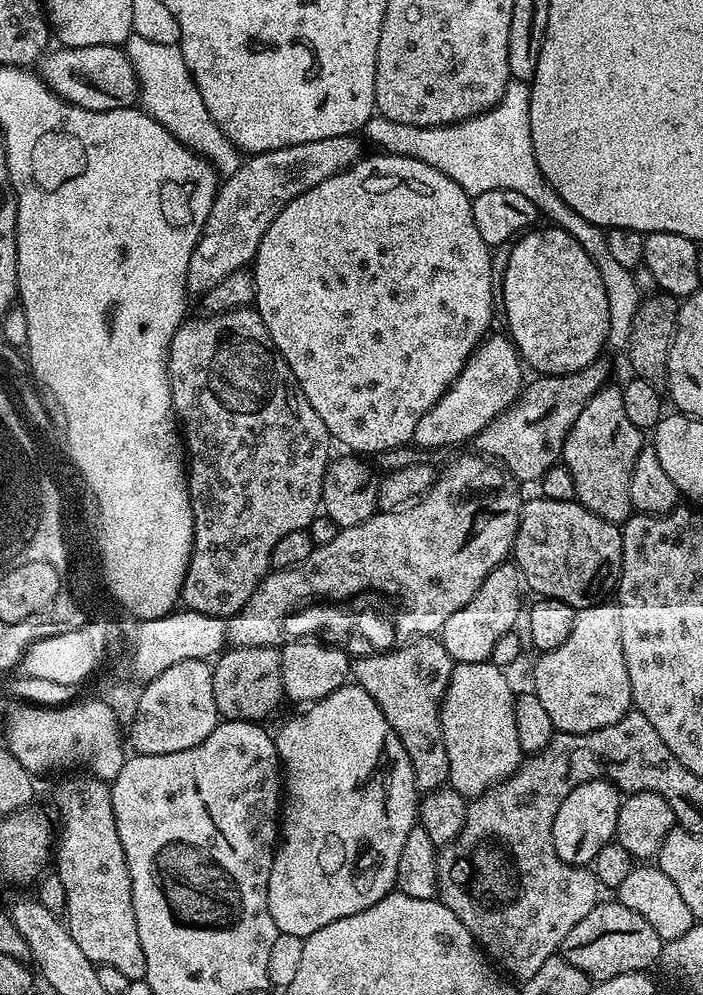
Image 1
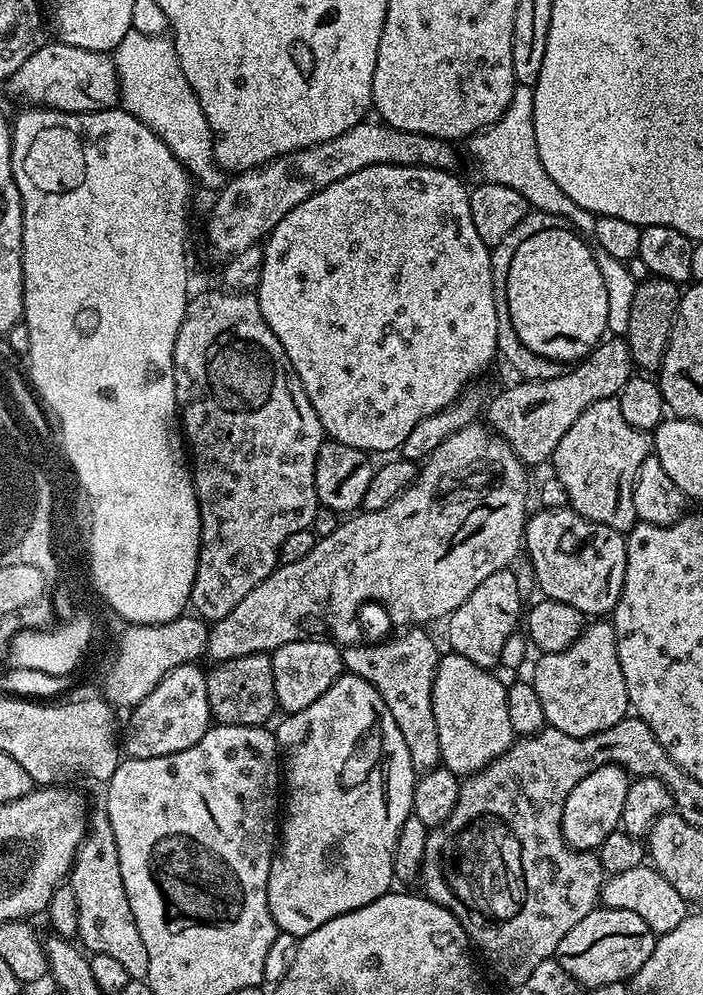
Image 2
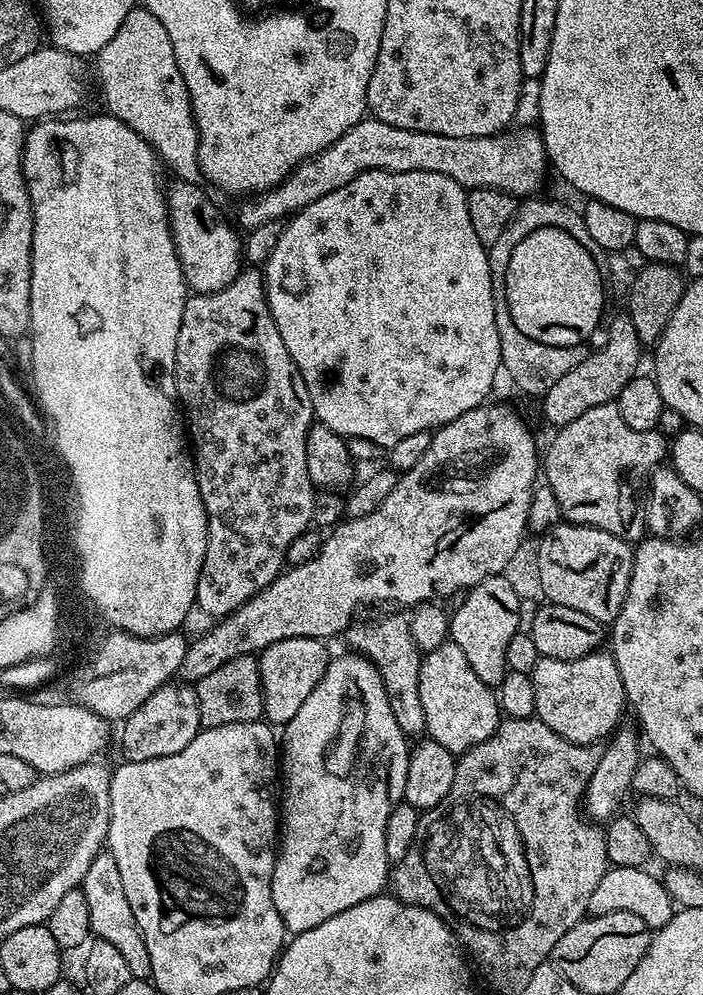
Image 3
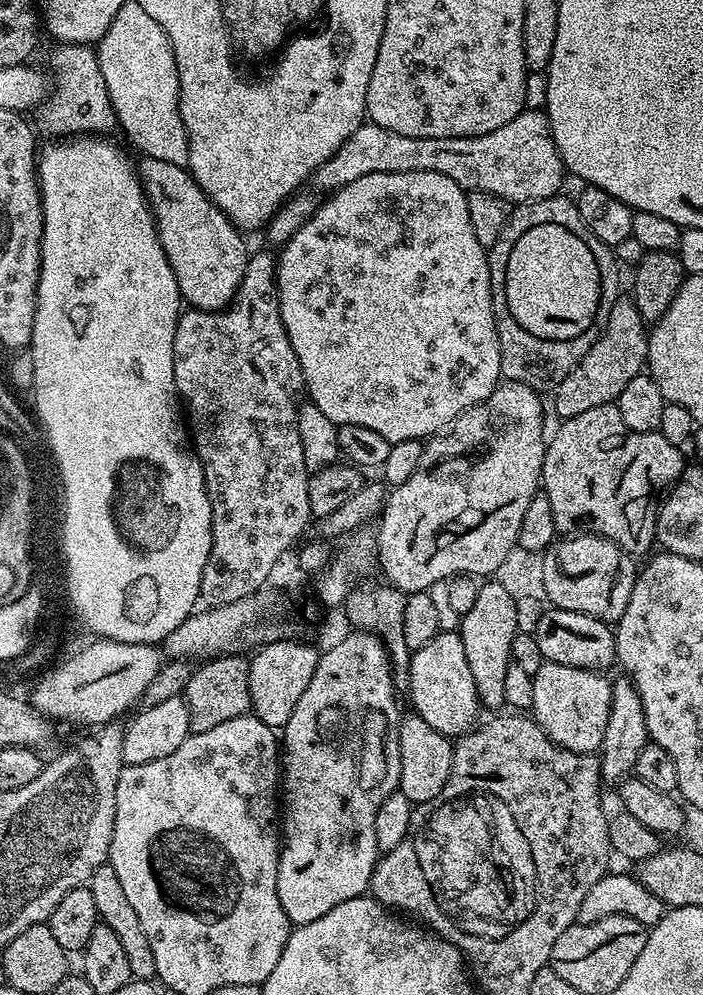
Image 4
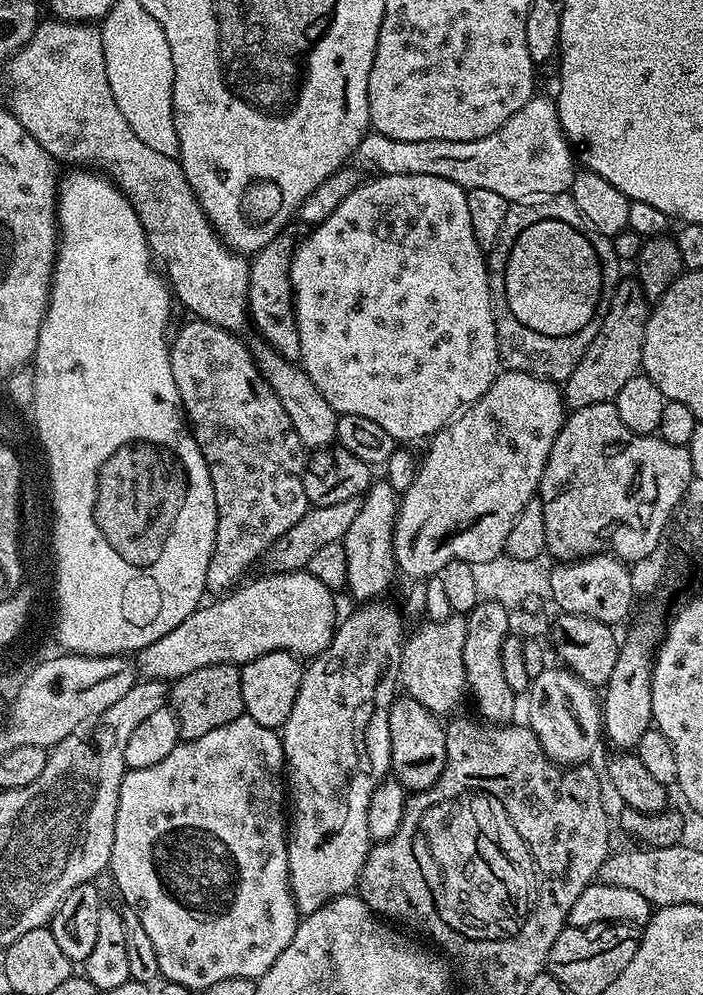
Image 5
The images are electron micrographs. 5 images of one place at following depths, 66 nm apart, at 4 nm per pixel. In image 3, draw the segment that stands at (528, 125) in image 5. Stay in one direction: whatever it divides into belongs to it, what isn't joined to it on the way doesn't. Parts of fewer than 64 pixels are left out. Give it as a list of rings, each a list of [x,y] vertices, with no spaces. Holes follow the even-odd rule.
[[[365,118],[346,130],[346,134],[338,138],[338,142],[299,164],[275,188],[241,199],[244,201],[236,212],[235,223],[241,229],[251,230],[271,220],[289,217],[310,206],[310,202],[326,198],[330,190],[338,190],[338,186],[346,186],[346,182],[370,170],[437,172],[454,178],[454,182],[458,182],[466,190],[497,188],[511,192],[517,198],[528,198],[539,193],[536,191],[544,180],[544,171],[549,171],[550,168],[548,154],[544,149],[544,139],[535,127],[524,126],[516,130],[520,132],[512,131],[482,138],[446,138],[442,134],[402,130],[375,118]]]

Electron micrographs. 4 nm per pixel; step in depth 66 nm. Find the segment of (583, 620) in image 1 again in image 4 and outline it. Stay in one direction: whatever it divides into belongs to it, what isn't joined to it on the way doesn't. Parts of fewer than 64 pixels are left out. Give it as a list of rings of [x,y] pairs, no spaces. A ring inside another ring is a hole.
[[[545,662],[532,678],[534,686],[534,702],[530,709],[532,719],[558,746],[581,754],[595,753],[602,742],[602,734],[606,734],[606,718],[610,718],[612,701],[612,680],[604,676],[607,675],[591,668],[575,668]]]

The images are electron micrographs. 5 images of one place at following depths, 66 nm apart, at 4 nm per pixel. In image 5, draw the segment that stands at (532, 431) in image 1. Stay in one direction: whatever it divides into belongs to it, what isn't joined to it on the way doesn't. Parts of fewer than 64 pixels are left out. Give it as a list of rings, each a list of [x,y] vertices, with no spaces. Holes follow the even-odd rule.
[[[621,278],[606,303],[606,318],[602,318],[602,326],[598,334],[594,334],[594,342],[590,342],[586,354],[582,354],[582,362],[574,366],[574,374],[563,381],[562,399],[569,409],[615,401],[618,390],[622,390],[622,386],[641,371],[642,342],[646,338],[650,301],[644,295],[639,280]]]

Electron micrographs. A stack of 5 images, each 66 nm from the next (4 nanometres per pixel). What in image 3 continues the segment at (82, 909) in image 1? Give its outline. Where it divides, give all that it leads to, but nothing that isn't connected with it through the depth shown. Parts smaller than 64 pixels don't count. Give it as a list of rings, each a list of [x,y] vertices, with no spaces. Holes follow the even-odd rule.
[[[102,850],[94,862],[90,862],[90,870],[86,870],[82,887],[90,914],[91,935],[97,940],[110,942],[110,946],[122,954],[132,979],[149,979],[152,975],[150,953],[146,951],[146,942],[142,938],[142,930],[138,930],[138,922],[134,922],[134,910],[130,910],[130,902],[126,902],[126,890],[122,890],[122,874],[118,874],[118,862],[114,862],[111,852]]]

